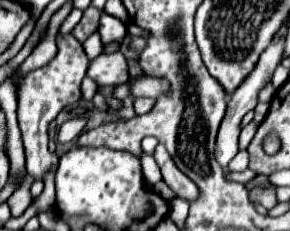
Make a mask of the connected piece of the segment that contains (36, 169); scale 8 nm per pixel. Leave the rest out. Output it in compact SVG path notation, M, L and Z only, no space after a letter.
M57 33L57 55L43 67L19 75L17 81L17 121L21 129L21 141L25 147L25 167L27 173L31 173L35 179L43 179L43 173L49 169L55 169L59 159L55 153L49 153L47 143L47 127L49 123L69 107L71 103L81 101L81 81L87 75L89 69L89 57L85 55L81 43L71 35L59 35Z

